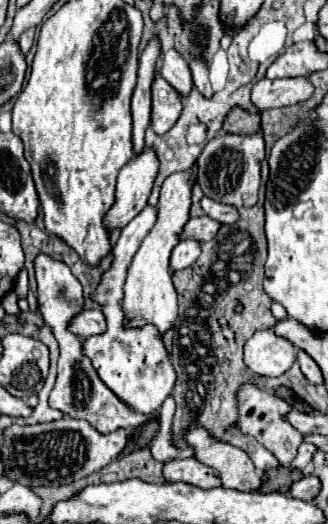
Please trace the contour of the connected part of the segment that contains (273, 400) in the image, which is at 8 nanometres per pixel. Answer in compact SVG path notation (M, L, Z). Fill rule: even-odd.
M248 382L238 388L236 398L238 398L238 422L236 424L240 432L256 438L266 450L270 450L278 458L282 466L288 466L296 458L298 446L304 442L304 436L288 420L284 420L284 416L292 410L292 406L286 400L278 398L276 394L264 388L258 388L254 384L248 384Z

